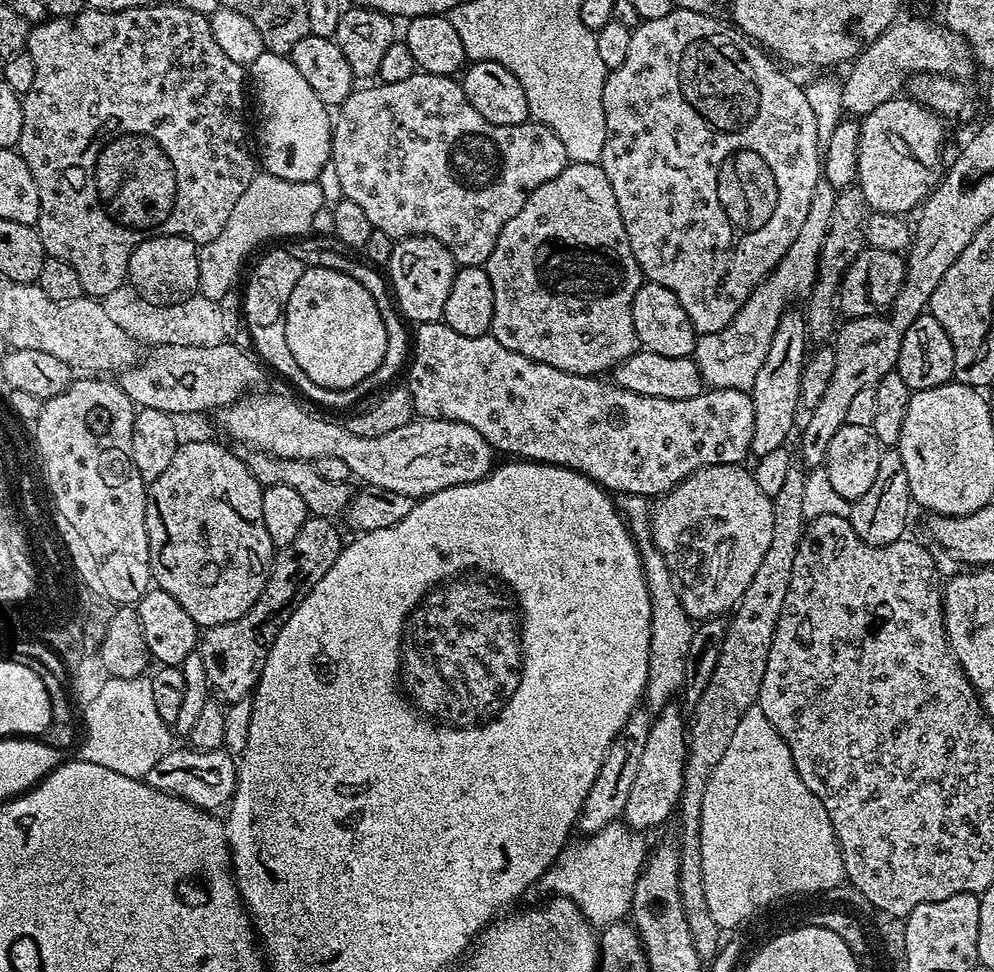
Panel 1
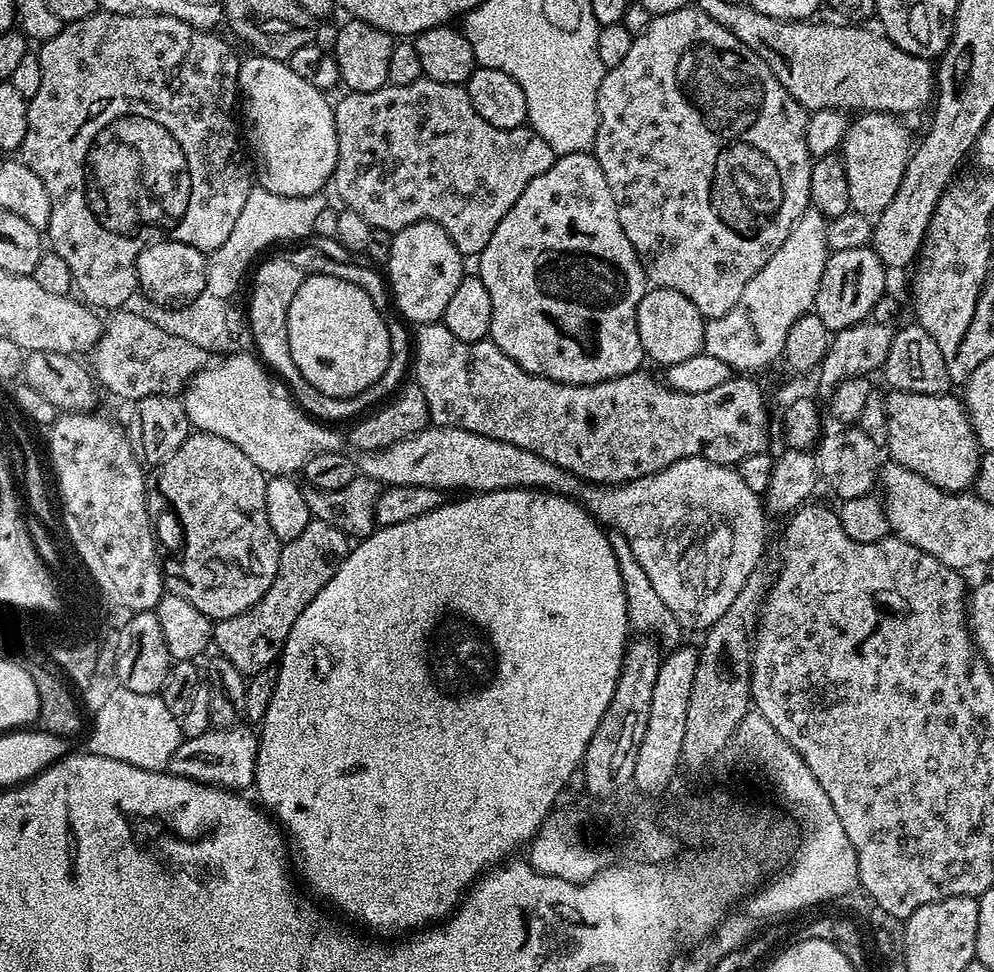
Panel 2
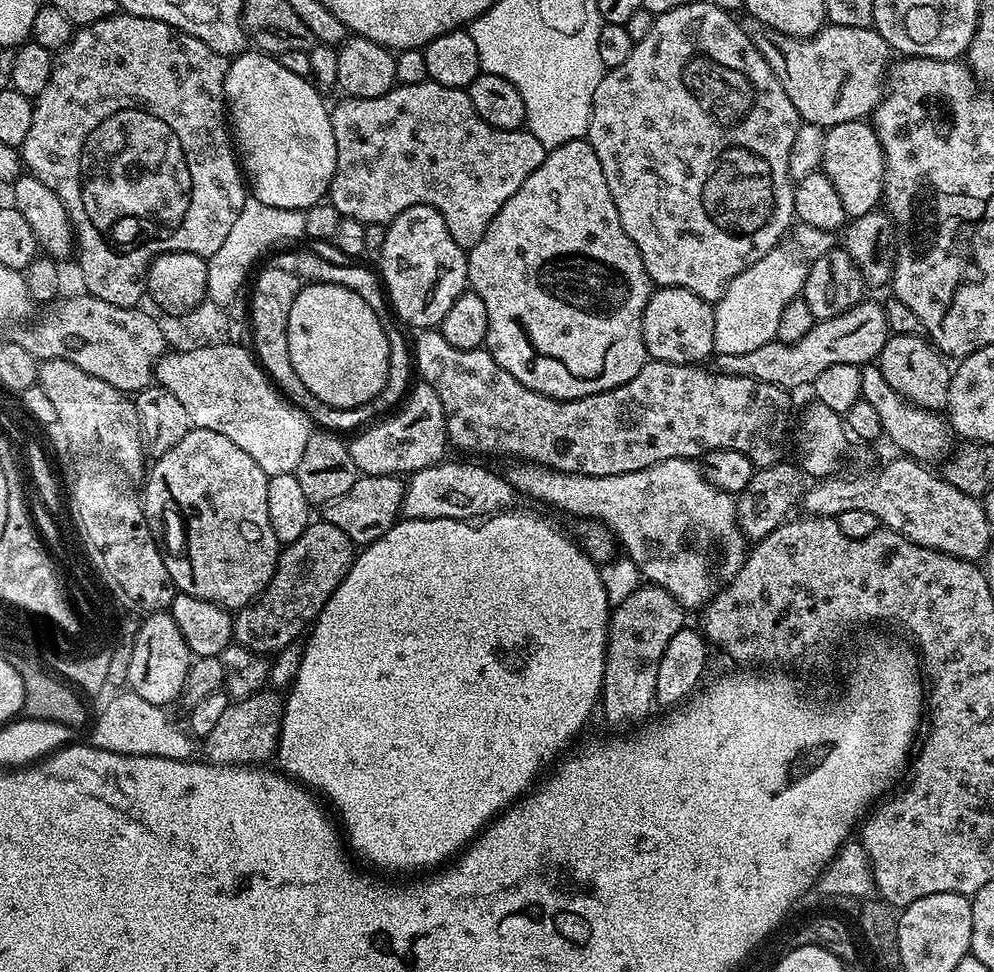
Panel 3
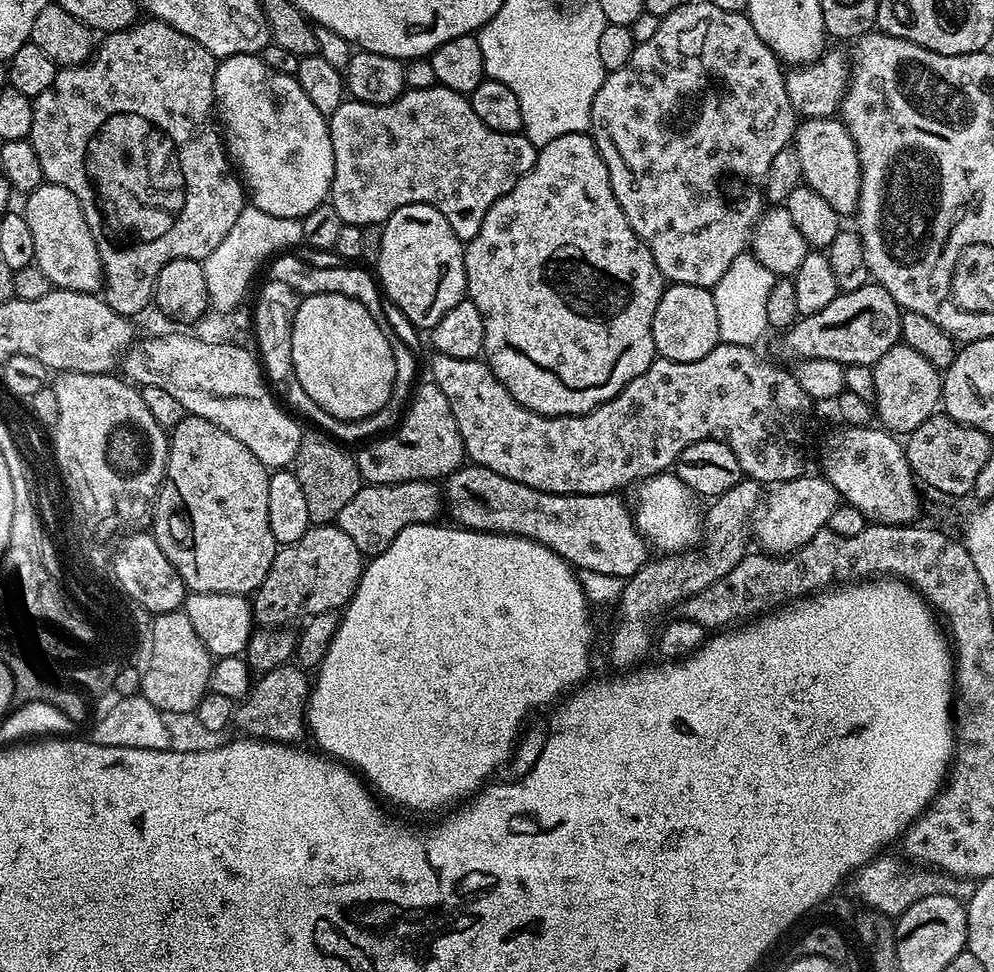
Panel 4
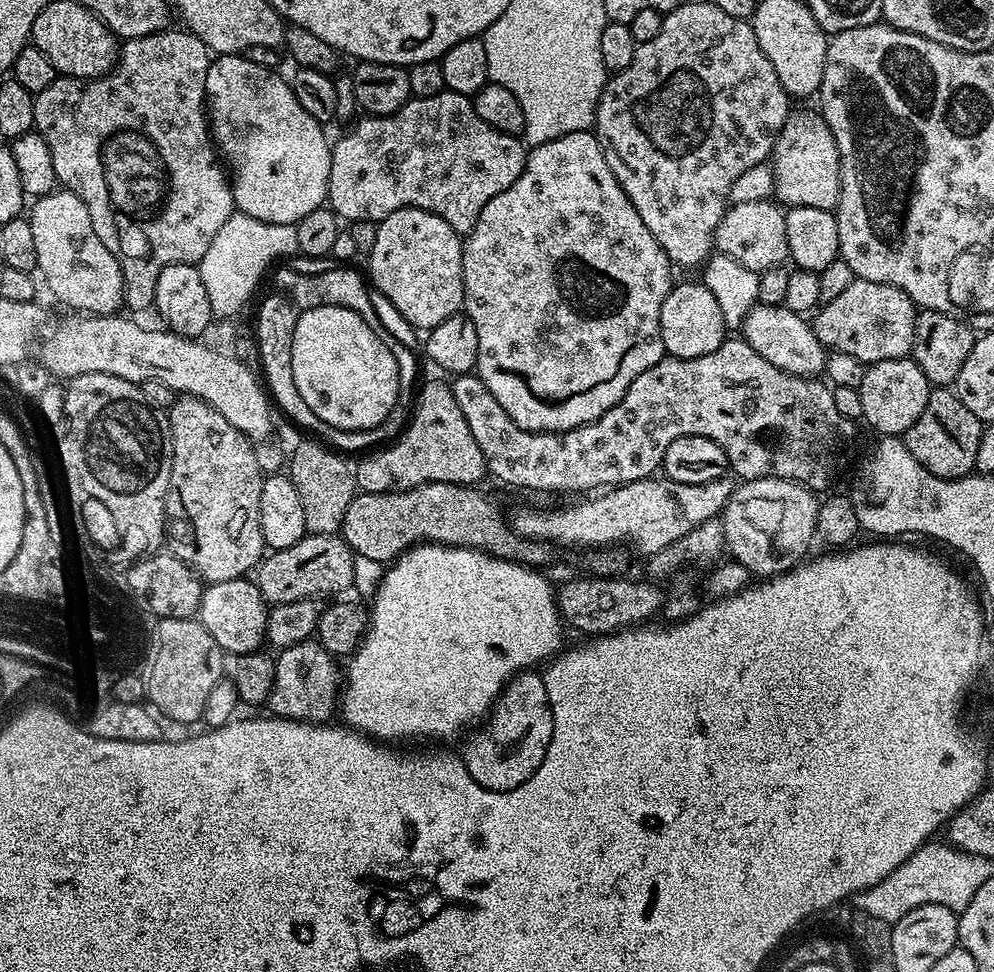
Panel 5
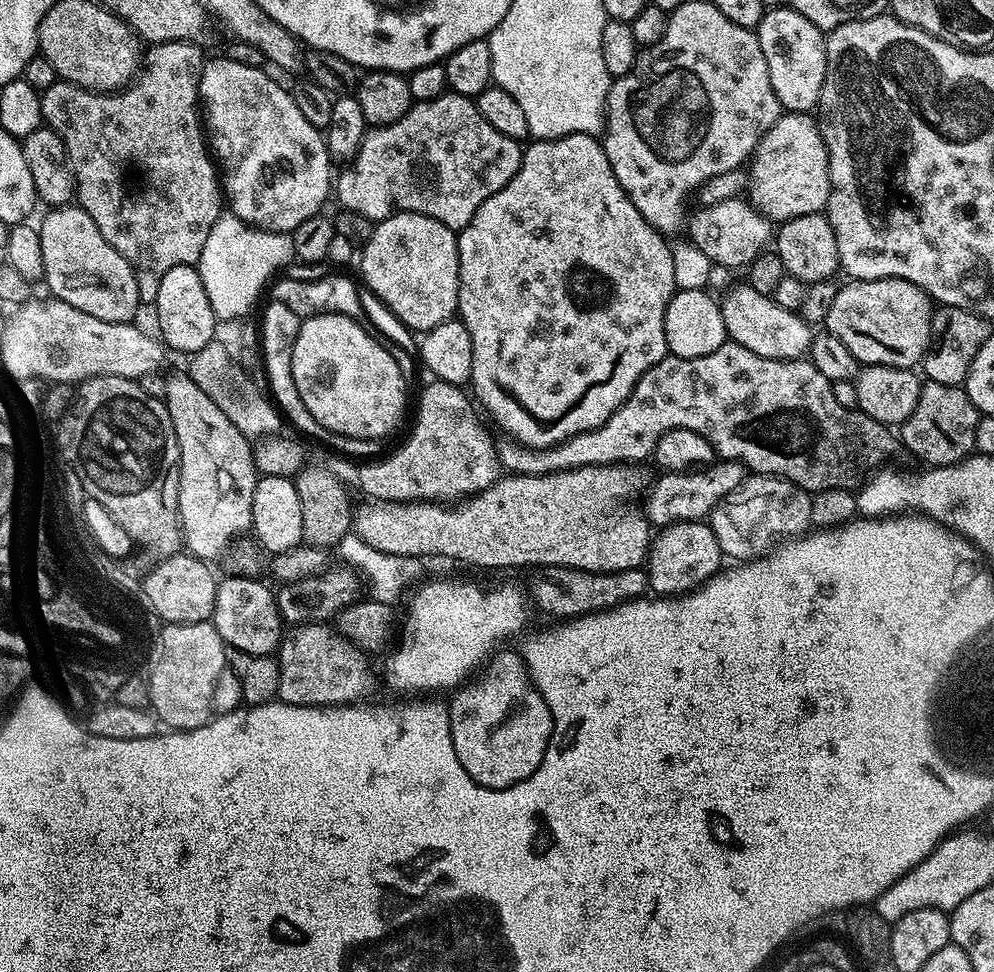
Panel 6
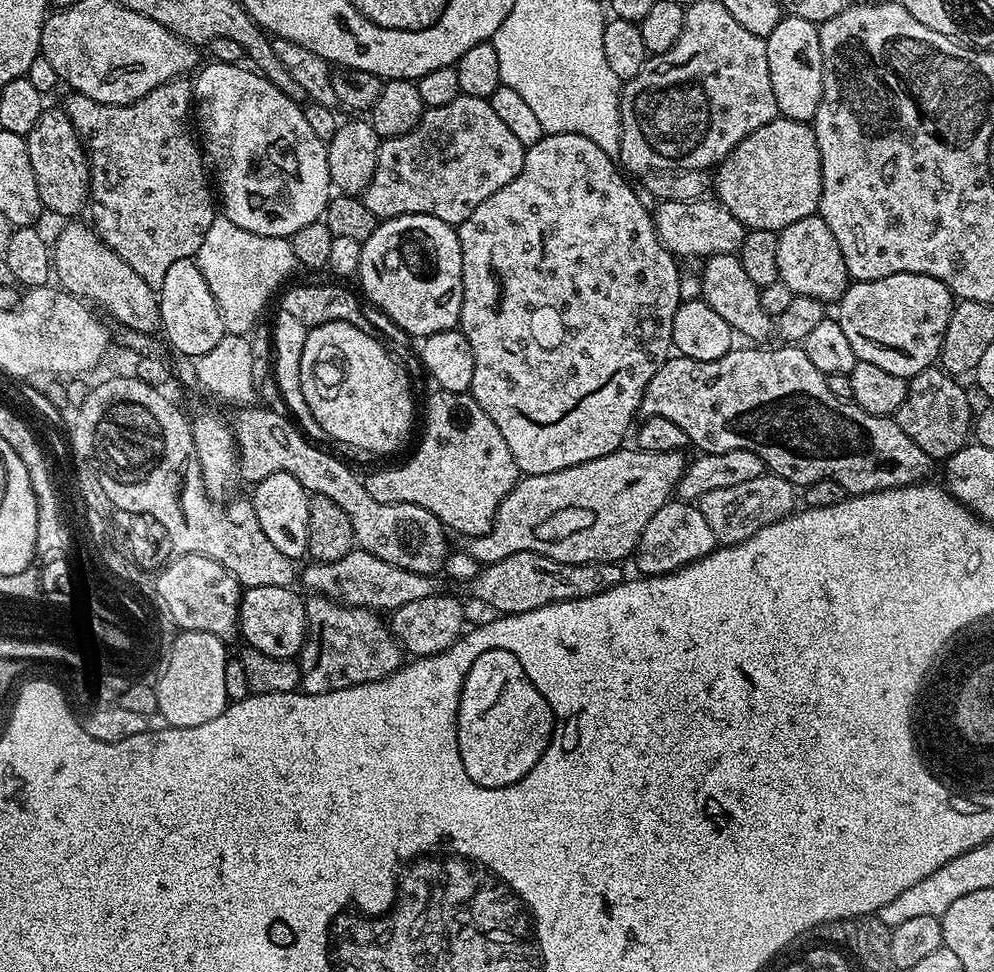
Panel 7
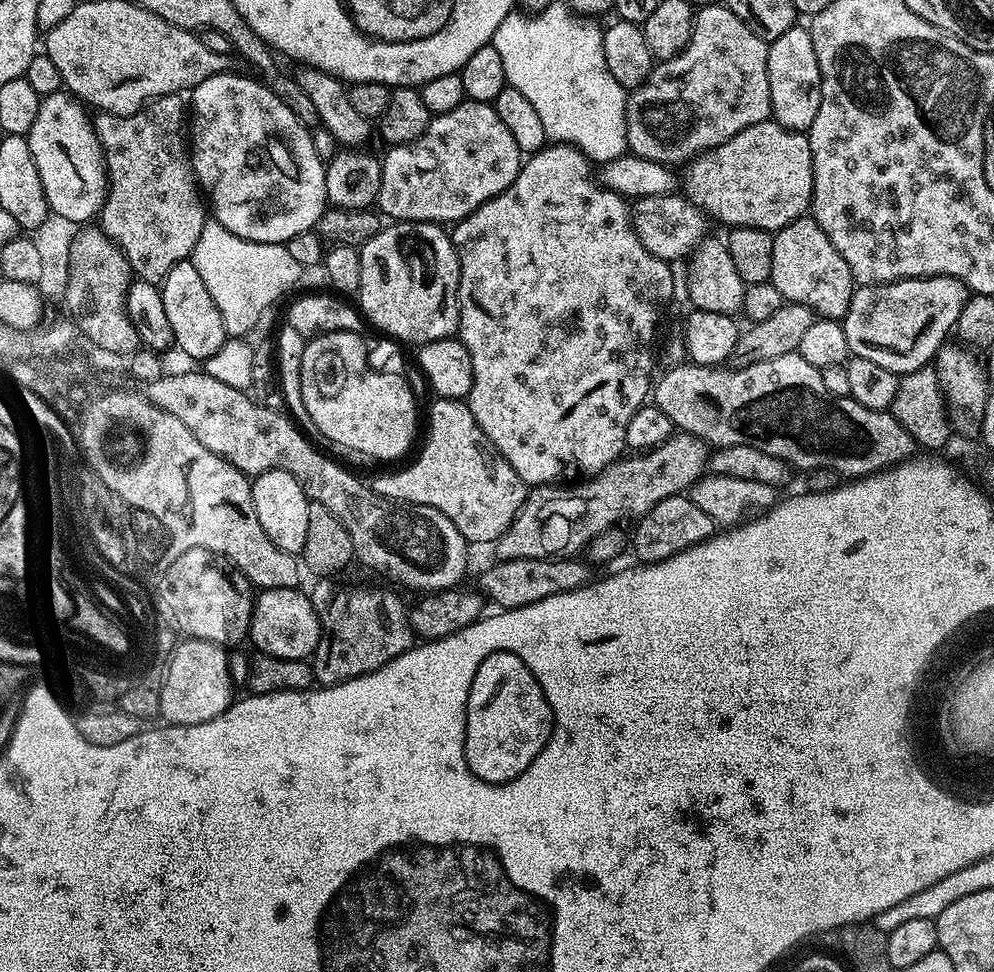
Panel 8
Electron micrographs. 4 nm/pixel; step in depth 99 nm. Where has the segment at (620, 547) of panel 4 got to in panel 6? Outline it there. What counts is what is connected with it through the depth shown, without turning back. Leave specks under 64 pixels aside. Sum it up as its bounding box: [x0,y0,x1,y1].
[646,459,746,526]

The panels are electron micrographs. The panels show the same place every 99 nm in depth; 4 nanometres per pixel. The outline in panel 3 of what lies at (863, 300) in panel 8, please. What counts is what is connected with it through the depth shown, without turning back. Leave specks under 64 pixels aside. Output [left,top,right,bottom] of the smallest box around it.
[715,303,890,390]

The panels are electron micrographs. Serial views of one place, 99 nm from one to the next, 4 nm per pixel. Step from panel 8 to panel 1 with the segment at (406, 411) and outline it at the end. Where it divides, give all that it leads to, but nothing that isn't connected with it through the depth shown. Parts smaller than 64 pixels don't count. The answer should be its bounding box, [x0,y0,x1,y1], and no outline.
[284,267,386,390]

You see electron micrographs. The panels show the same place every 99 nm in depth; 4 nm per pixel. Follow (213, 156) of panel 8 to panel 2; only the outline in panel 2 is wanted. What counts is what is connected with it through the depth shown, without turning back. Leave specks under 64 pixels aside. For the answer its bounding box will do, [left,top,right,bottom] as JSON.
[236,54,338,198]

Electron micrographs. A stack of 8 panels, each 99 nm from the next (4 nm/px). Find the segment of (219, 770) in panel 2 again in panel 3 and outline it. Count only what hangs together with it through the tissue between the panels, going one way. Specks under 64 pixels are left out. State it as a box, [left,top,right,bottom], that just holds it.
[203,690,284,766]

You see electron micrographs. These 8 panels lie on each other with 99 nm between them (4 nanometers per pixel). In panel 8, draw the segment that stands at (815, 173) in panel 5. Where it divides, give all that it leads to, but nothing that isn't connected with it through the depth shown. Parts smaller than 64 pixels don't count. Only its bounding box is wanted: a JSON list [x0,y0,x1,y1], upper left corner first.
[682,118,814,233]

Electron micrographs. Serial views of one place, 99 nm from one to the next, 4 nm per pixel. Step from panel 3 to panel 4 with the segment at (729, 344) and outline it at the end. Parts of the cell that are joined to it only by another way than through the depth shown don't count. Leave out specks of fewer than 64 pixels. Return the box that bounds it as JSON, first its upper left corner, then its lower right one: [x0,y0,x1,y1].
[711,254,776,346]

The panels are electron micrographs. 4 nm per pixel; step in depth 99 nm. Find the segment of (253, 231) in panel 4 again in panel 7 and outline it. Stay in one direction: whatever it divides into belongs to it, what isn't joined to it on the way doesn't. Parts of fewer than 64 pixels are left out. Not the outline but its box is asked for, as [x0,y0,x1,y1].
[194,214,298,336]

